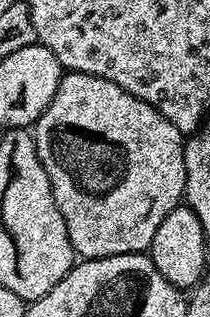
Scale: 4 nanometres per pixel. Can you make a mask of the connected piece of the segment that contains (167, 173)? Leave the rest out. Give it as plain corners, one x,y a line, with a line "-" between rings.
66,72
52,102
48,102
48,110
44,110
44,114
40,114
40,118
32,126
32,135
40,162
48,174
48,182
56,198
56,206
60,206
60,214
64,214
64,226
68,226
68,238
79,257
95,260
116,254
145,253
150,247
152,238
156,238
156,230
160,222
164,222
164,218
168,218
168,214
172,214
172,210
183,203
186,194
184,133
176,130
176,126
172,126
172,122
168,122
168,118
161,116
151,104
128,94
128,90
116,86
116,82
108,82
108,78
100,78
83,72

